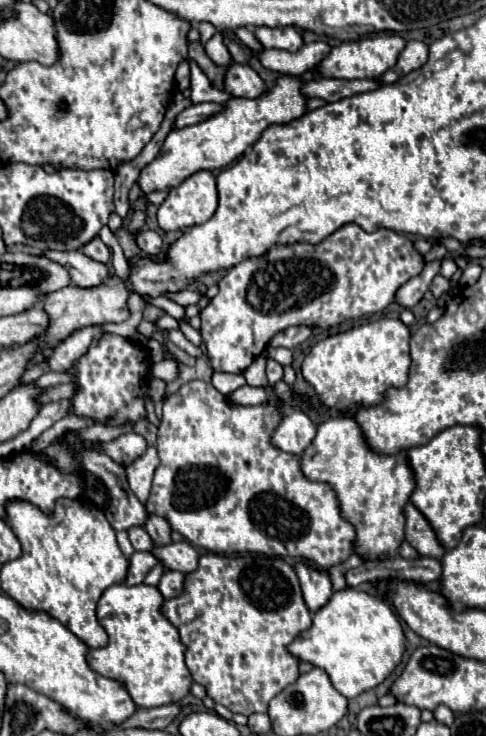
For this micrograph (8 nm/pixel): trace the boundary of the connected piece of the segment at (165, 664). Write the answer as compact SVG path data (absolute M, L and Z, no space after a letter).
M120 583L120 585L108 587L102 593L96 607L98 623L108 633L108 645L86 653L88 667L102 677L118 681L128 691L136 707L160 707L168 703L180 703L188 695L192 685L190 671L184 665L184 645L180 643L176 627L172 627L172 623L168 623L168 619L160 615L160 603L164 603L164 597L160 595L160 591L156 591L156 587L144 585L144 583L128 587Z

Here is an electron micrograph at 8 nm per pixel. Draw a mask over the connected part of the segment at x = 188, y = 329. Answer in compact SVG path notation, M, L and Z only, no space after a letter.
M182 321L180 323L180 331L186 335L186 339L190 341L190 343L194 343L194 345L200 345L202 343L202 337L200 337L200 331L196 331L192 325L188 325L186 321Z

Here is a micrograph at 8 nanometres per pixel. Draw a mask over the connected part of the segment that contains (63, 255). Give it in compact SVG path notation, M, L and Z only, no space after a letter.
M44 251L44 257L60 263L68 269L72 283L78 287L96 287L104 275L108 275L108 267L104 263L98 263L94 259L88 259L82 251Z

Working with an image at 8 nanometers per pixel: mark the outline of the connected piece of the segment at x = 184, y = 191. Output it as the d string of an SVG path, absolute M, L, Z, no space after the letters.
M198 171L182 185L168 191L168 197L158 207L158 225L164 231L188 229L206 223L218 207L216 179L212 171Z

